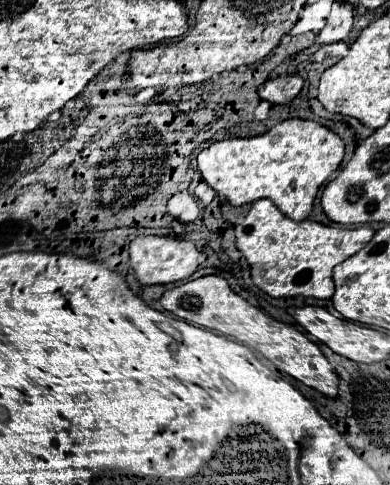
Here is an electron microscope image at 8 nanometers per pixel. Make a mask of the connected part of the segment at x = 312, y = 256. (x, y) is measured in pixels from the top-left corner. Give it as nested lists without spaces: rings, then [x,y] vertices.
[[[270,199],[256,201],[248,215],[234,227],[236,247],[246,257],[256,287],[272,297],[316,297],[330,299],[334,295],[332,269],[364,249],[374,231],[362,227],[330,227],[310,219],[288,219]]]

